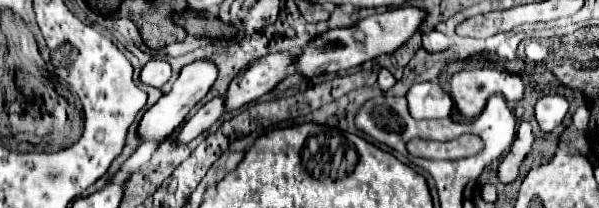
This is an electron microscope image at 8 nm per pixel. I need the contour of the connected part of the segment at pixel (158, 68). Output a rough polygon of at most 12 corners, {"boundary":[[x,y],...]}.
{"boundary":[[150,60],[140,80],[160,89],[164,95],[172,87],[172,68],[166,60]]}

